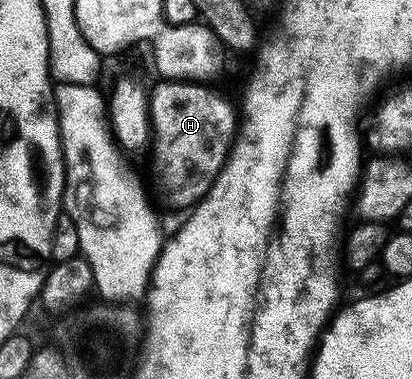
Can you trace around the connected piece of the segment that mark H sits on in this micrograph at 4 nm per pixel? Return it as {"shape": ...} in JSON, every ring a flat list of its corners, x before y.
{"shape":[[164,80,159,83,161,86,152,94,152,110,150,106,150,146,152,142,152,174,156,177,156,190,160,193,160,198,168,206,173,206,176,210,187,211,196,205,203,198,205,192,214,184,214,180,220,175,220,169,224,166,224,159,228,156,230,149,230,139,235,135,238,129,238,118,228,107,227,102,220,94,215,94,211,90,211,85,197,84,191,80]]}

